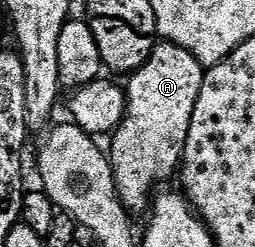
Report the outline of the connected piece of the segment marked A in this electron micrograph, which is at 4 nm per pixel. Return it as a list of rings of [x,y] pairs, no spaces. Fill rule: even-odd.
[[[171,41],[155,44],[150,57],[125,82],[126,113],[109,138],[108,156],[119,199],[128,211],[151,204],[154,184],[175,176],[182,163],[194,100],[200,95],[204,66]]]

